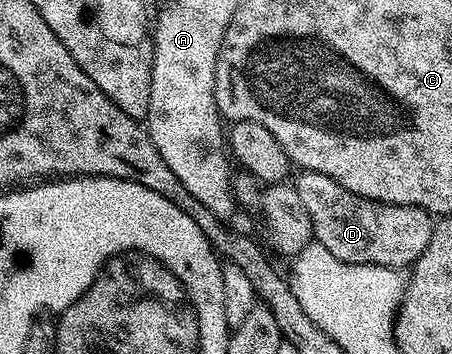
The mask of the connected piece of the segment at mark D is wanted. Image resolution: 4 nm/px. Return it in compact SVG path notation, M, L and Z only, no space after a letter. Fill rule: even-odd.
M299 171L297 175L293 186L300 194L300 202L304 202L304 210L308 210L308 218L312 218L314 240L324 250L336 254L336 258L353 264L406 270L424 254L435 225L429 212L357 196L352 190L344 190L340 182L332 182L328 174Z

